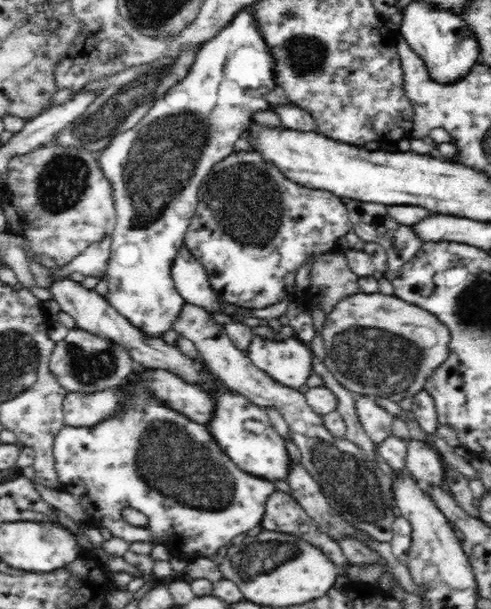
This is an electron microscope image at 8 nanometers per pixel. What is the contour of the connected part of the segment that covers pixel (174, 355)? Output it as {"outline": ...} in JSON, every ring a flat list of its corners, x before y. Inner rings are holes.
{"outline":[[68,276,55,281,52,282,48,290,52,293,53,300,60,305,61,310,74,317,76,326,122,345,137,367,160,368,178,375,185,381,197,380,197,374,202,372,202,368,198,367,198,362,187,358,177,346,168,345,160,337,150,337,144,334,144,331,130,323,126,317,108,303,104,296,100,296,94,289,88,290,80,282,75,282]]}

